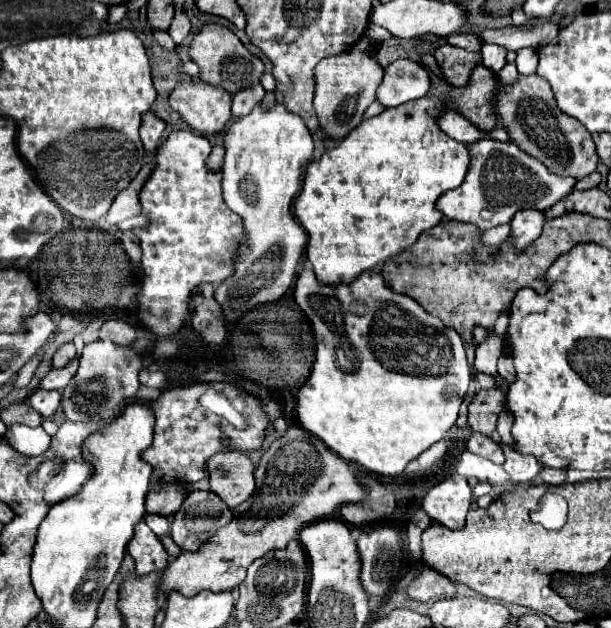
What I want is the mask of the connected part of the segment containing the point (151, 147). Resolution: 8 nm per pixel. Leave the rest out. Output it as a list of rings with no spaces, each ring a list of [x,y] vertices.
[[[153,111],[145,113],[143,123],[141,123],[141,141],[143,141],[143,145],[145,145],[145,149],[147,149],[149,153],[153,153],[153,151],[157,149],[161,137],[163,137],[163,133],[165,133],[165,127],[167,127],[165,121],[159,119]]]

